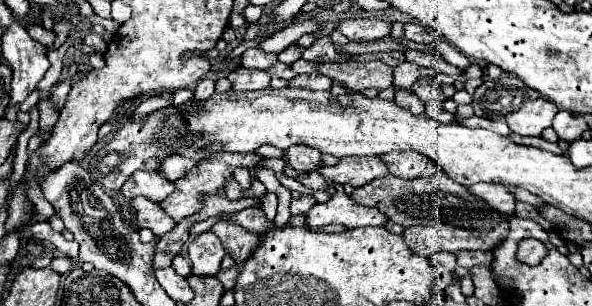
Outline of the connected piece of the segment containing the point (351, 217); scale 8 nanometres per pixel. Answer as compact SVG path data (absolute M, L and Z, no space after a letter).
M331 182L337 189L336 195L328 203L316 203L306 213L306 227L320 229L330 223L352 227L366 227L366 225L384 225L388 219L374 207L362 207L352 201L344 193L342 185Z

